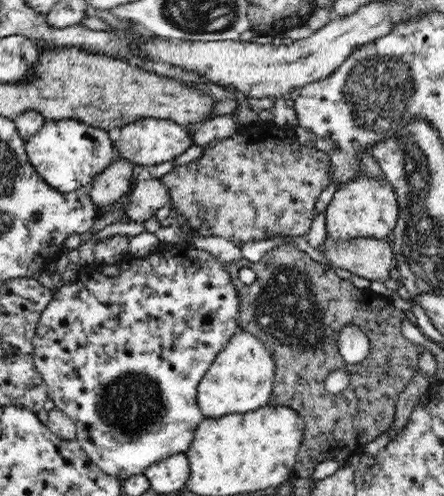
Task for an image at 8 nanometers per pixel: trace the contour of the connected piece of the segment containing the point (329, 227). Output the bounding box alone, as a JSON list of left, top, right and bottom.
[325,175,398,241]

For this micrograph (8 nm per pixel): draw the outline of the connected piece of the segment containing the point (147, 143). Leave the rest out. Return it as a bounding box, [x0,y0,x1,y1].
[113,118,193,166]

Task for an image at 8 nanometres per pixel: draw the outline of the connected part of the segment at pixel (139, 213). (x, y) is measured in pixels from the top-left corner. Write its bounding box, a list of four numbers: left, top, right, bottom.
[125,179,170,224]

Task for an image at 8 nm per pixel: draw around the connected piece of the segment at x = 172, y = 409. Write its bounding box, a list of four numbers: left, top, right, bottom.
[33,246,240,480]

